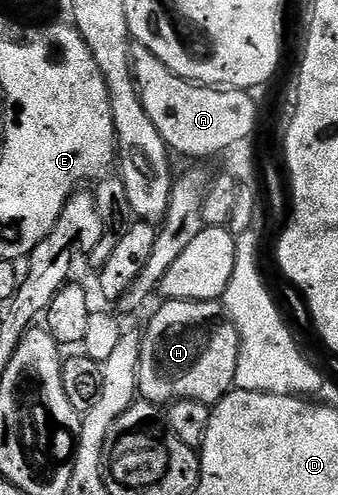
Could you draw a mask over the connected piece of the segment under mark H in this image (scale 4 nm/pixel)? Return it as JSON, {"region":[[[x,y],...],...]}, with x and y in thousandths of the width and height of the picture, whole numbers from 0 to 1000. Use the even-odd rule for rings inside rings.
{"region":[[[556,606],[482,608],[479,620],[444,642],[432,675],[417,677],[420,709],[408,745],[408,792],[429,810],[459,816],[512,816],[533,808],[612,816],[648,812],[695,786],[692,762],[710,719],[710,687],[692,648],[669,634],[654,608],[559,610]]]}

